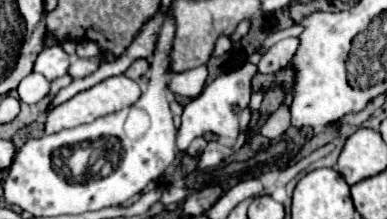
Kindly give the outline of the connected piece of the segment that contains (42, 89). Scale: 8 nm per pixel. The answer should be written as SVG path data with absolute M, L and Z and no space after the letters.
M30 73L28 77L24 77L18 85L18 95L20 95L20 101L22 103L28 103L28 105L34 105L38 103L40 99L44 99L50 91L50 83L46 81L44 75L40 73Z

